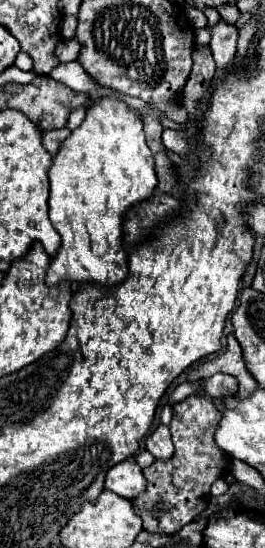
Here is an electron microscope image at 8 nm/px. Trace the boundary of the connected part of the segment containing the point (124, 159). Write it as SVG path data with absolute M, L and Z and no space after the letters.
M101 95L87 109L85 121L71 131L71 135L61 143L53 165L49 167L49 219L55 231L61 235L61 247L51 259L47 269L49 285L69 281L69 283L101 283L115 285L127 275L127 251L123 249L123 215L129 205L145 201L153 195L157 185L155 163L151 149L145 143L141 117L119 97Z

